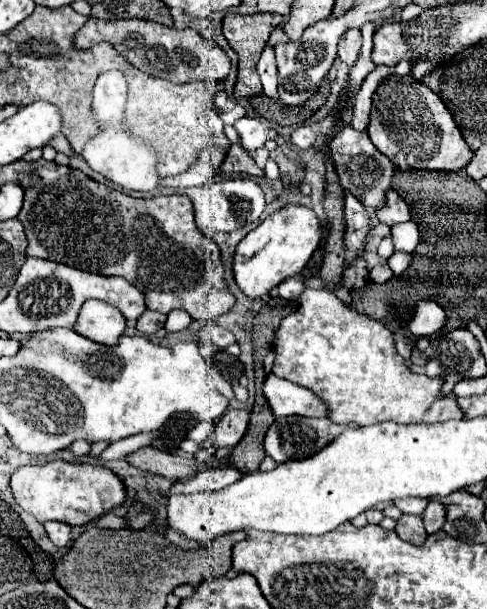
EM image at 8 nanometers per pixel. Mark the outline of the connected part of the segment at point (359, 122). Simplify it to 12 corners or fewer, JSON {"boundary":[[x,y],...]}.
{"boundary":[[410,63],[376,67],[352,101],[352,127],[364,131],[372,93],[388,75],[408,75]]}

